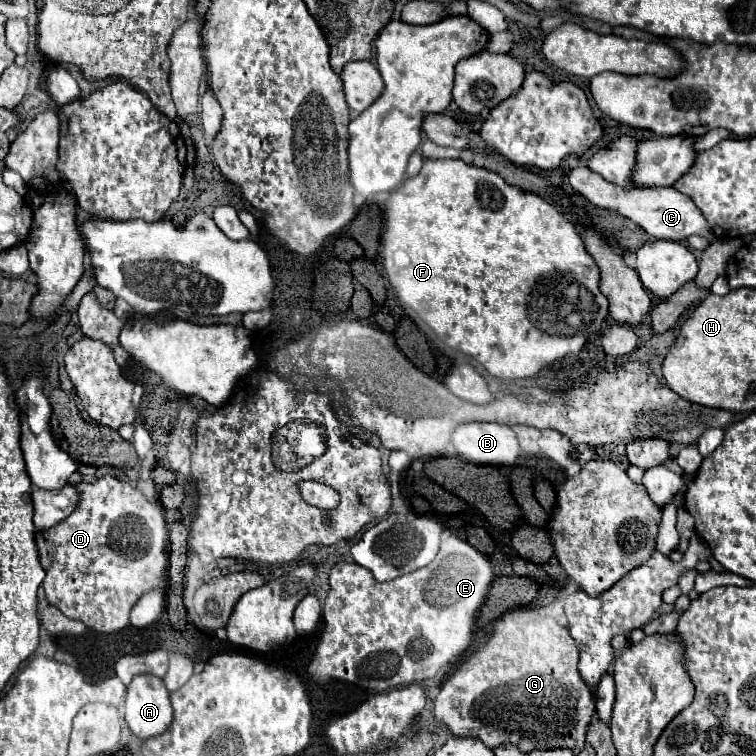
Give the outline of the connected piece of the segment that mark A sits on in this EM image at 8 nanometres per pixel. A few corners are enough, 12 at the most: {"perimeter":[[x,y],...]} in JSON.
{"perimeter":[[138,675],[126,691],[136,737],[166,731],[172,705],[162,679]]}

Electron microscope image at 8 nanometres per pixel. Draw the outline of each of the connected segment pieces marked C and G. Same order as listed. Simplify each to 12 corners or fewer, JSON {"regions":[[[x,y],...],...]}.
{"regions":[[[588,167],[570,185],[656,239],[712,237],[690,197],[672,187],[624,191]],[[498,619],[434,717],[488,747],[584,749],[594,701],[568,629]]]}

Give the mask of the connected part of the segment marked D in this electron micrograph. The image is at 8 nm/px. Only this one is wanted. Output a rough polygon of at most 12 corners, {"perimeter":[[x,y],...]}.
{"perimeter":[[80,481],[36,533],[48,603],[98,633],[166,585],[160,503]]}

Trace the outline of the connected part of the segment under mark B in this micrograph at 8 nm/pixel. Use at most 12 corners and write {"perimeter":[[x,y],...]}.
{"perimeter":[[508,425],[454,429],[456,453],[476,465],[516,465],[518,437]]}

